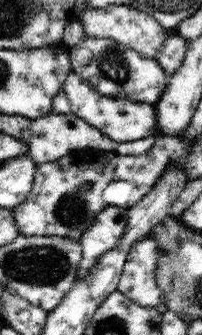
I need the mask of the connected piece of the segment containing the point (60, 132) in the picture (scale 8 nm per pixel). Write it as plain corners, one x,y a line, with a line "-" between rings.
72,112
54,113
33,119
31,121
32,136
29,142
29,157
36,163
52,162
65,157
74,150
98,149
100,152
112,152
122,156
138,156
144,154
148,148
152,148
154,137
146,137
132,142
116,142
104,136
100,130
90,126
85,120

